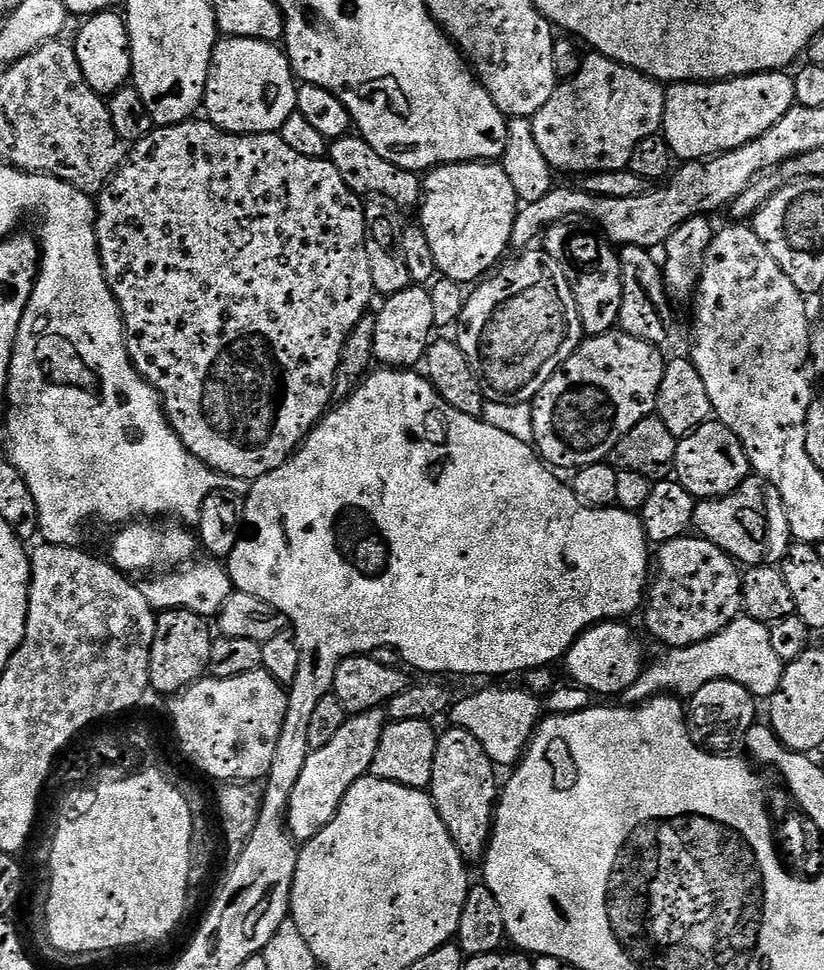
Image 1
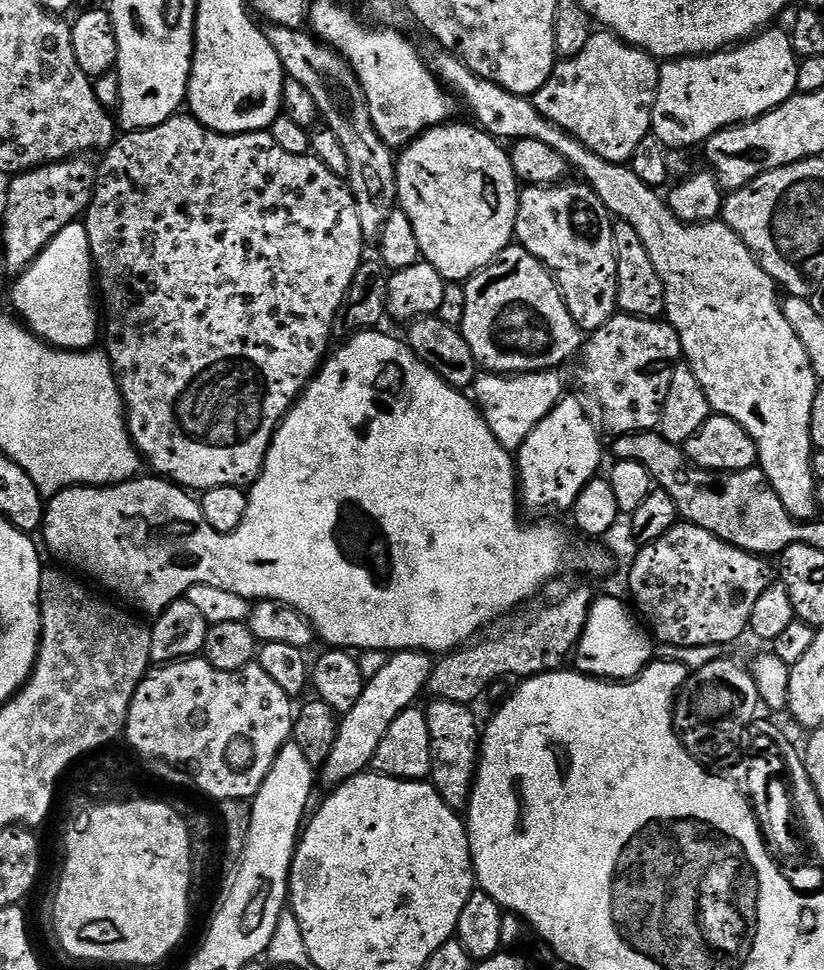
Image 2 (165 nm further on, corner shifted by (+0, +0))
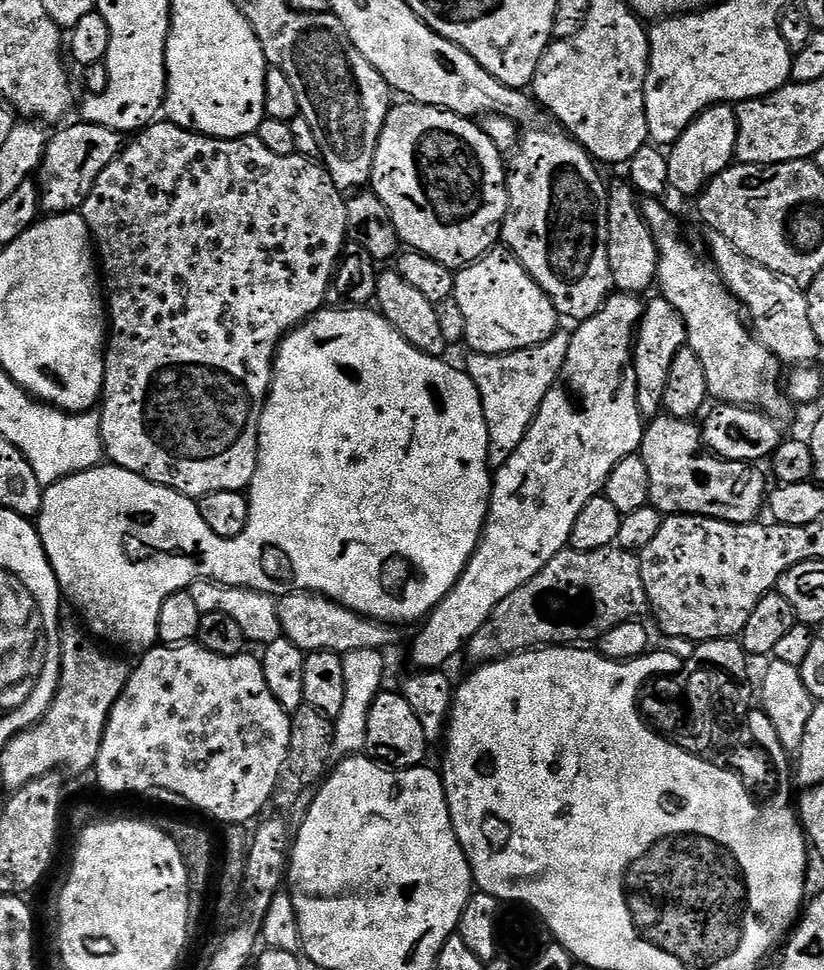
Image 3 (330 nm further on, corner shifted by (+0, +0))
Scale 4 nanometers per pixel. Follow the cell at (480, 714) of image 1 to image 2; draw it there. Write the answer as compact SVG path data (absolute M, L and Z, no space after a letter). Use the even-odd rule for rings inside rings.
M600 595L593 601L582 638L574 653L574 666L585 676L623 682L636 679L654 658L654 642L631 607L614 597Z

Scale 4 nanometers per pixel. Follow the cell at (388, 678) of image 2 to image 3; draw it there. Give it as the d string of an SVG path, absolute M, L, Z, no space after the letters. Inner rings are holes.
M616 292L609 295L591 318L575 325L566 350L566 362L554 386L550 386L550 394L546 394L526 438L522 438L522 446L510 454L502 467L495 469L488 517L476 553L461 574L460 581L423 621L424 629L412 642L413 669L440 670L447 660L454 659L459 652L461 655L467 649L470 638L482 630L486 618L494 614L494 606L498 606L502 598L510 598L518 586L526 586L530 578L538 575L559 552L569 547L568 539L574 530L574 521L578 514L582 514L582 506L586 506L590 498L603 493L610 470L614 470L622 458L639 453L646 420L638 406L638 382L632 365L632 349L645 307L645 301L639 295Z

